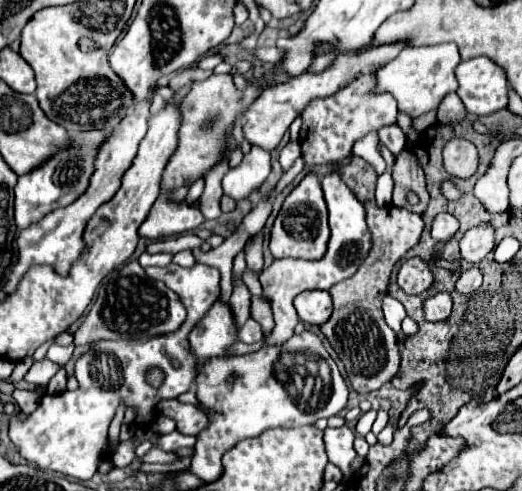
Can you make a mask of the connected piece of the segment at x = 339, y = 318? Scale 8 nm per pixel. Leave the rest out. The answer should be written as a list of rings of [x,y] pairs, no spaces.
[[[351,156],[347,164],[339,166],[339,174],[347,182],[347,186],[357,194],[357,198],[365,204],[367,224],[373,234],[373,250],[369,258],[361,264],[357,274],[353,274],[353,278],[343,280],[329,290],[333,296],[333,314],[321,326],[321,330],[327,336],[329,344],[335,348],[335,352],[339,354],[341,362],[345,364],[347,376],[355,392],[369,394],[373,390],[379,390],[383,384],[391,382],[391,378],[399,370],[399,362],[401,362],[399,344],[395,332],[387,328],[383,320],[381,302],[383,296],[387,294],[393,266],[419,242],[425,222],[419,214],[409,212],[405,208],[397,208],[397,206],[379,208],[375,204],[377,172],[363,158]]]

